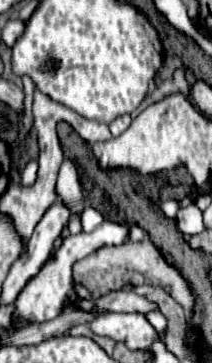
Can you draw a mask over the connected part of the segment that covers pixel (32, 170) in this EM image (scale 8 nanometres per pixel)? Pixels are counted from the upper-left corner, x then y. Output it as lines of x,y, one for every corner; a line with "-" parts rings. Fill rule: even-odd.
29,161
27,167
25,167
23,173
21,173
21,183
23,183
25,187
29,187
29,185
35,183
35,179
37,179
37,161

